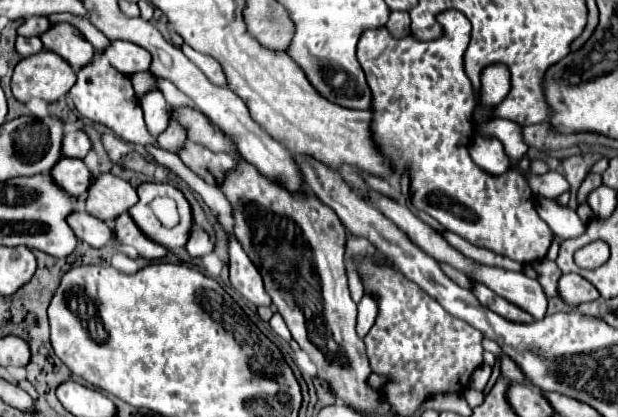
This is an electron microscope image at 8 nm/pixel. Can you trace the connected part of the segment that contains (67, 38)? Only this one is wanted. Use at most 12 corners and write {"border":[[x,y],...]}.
{"border":[[52,25],[40,35],[44,49],[88,65],[94,47],[74,25]]}

